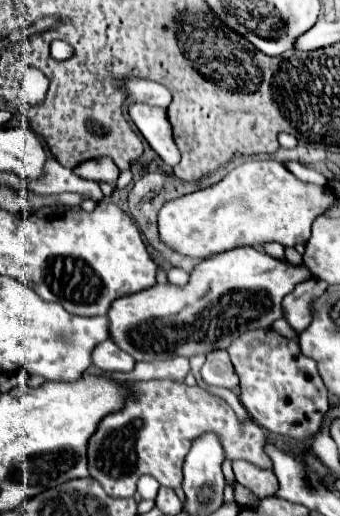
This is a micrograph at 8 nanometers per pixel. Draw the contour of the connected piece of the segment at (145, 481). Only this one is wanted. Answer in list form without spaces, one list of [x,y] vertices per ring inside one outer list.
[[[143,475],[137,483],[137,492],[142,499],[154,500],[157,496],[160,484],[150,475]]]

